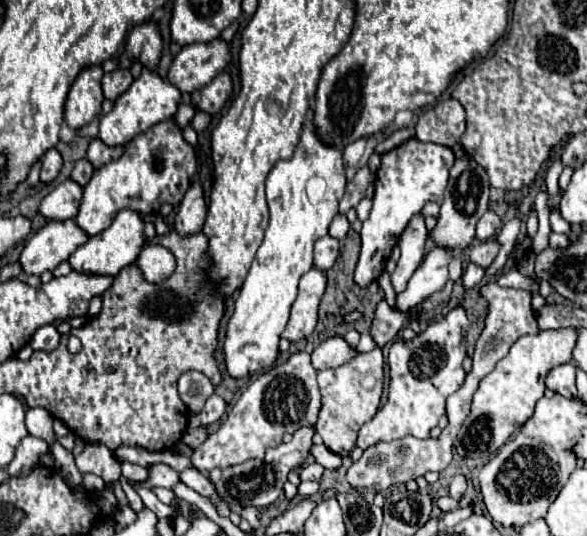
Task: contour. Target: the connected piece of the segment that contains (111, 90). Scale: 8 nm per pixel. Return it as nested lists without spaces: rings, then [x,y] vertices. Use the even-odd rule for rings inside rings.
[[[114,70],[110,74],[104,74],[102,78],[102,90],[104,90],[104,96],[108,100],[116,100],[122,92],[128,90],[128,86],[132,84],[132,74],[130,70]]]

